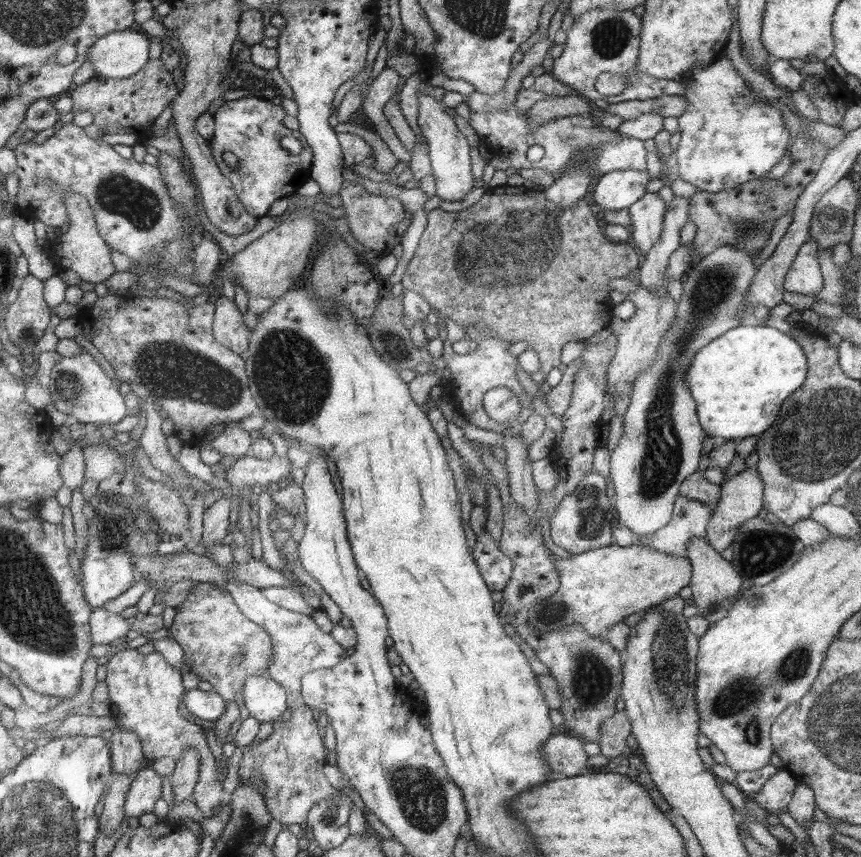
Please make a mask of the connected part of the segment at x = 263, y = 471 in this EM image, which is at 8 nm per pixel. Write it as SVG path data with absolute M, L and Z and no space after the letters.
M249 453L227 467L224 477L231 486L239 489L253 484L265 487L275 482L283 484L290 480L292 467L287 456L274 455L270 460L260 460Z

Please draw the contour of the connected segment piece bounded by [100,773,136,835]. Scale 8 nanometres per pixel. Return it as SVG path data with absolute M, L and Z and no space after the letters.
M136 773L134 775L113 774L108 786L108 793L104 796L104 808L100 816L102 822L100 830L104 835L112 835L113 832L120 830L120 824L126 818L123 808L126 794L135 778Z

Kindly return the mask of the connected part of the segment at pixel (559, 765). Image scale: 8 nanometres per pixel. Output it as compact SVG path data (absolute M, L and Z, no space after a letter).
M564 734L552 735L543 744L543 760L550 764L552 780L580 776L590 772L584 741Z

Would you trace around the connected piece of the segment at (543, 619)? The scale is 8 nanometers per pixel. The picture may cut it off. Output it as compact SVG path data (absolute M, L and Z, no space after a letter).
M638 544L629 546L608 545L599 549L562 558L555 555L560 578L559 590L554 595L537 603L535 608L528 611L528 624L538 630L558 630L564 625L580 623L592 636L605 636L611 626L622 622L626 616L656 607L668 598L679 595L680 590L687 587L694 575L689 558L669 555L655 548Z

